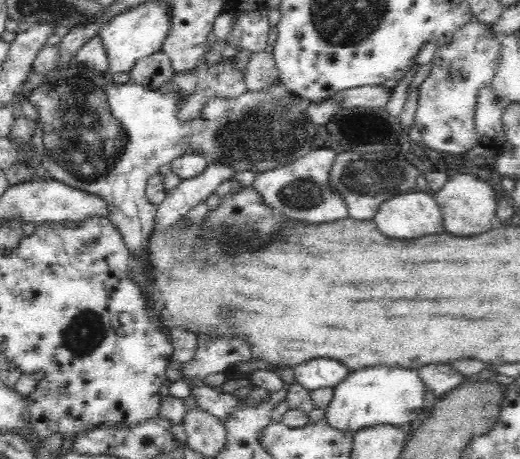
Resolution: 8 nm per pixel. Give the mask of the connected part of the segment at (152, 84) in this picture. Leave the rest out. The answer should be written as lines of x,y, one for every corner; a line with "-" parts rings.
161,51
137,60
129,74
131,81
151,90
158,90
163,84
171,82
177,73
173,69
169,55

